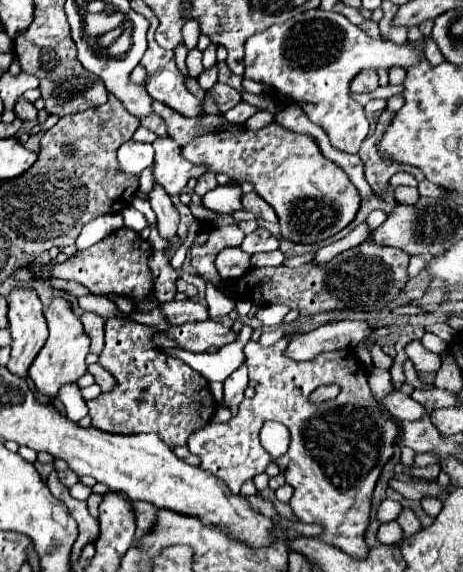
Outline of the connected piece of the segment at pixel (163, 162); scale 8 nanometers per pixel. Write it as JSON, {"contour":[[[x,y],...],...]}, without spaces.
{"contour":[[[169,136],[157,138],[153,142],[153,148],[155,148],[153,176],[159,184],[163,184],[169,196],[181,194],[181,190],[187,186],[191,178],[201,178],[207,172],[205,166],[195,166],[189,160],[185,160],[181,154],[181,146],[177,146]]]}

